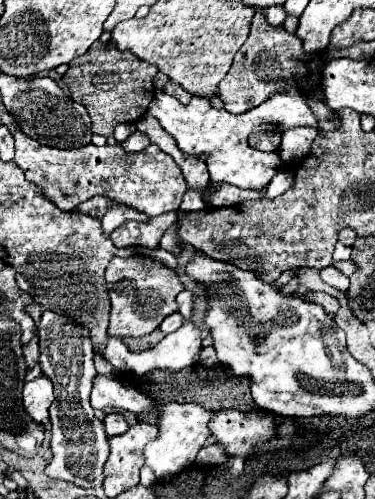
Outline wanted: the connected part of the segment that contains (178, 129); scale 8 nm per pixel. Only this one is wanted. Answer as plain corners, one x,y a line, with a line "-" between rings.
158,91
150,103
148,113
154,115
160,121
160,125
176,139
176,145
182,153
208,155
206,165
208,165
212,181
228,181
230,185
254,190
267,187
270,179
278,173
277,170
281,171
284,167
288,169
288,165
284,165
278,153
264,153
264,151
250,147
248,137
254,131
282,133
286,129
306,125
306,121
316,121
310,107
306,105
306,99
296,91
272,95
256,109
250,109
240,115
210,107
210,101
206,97
192,97
188,105
182,105
168,93

